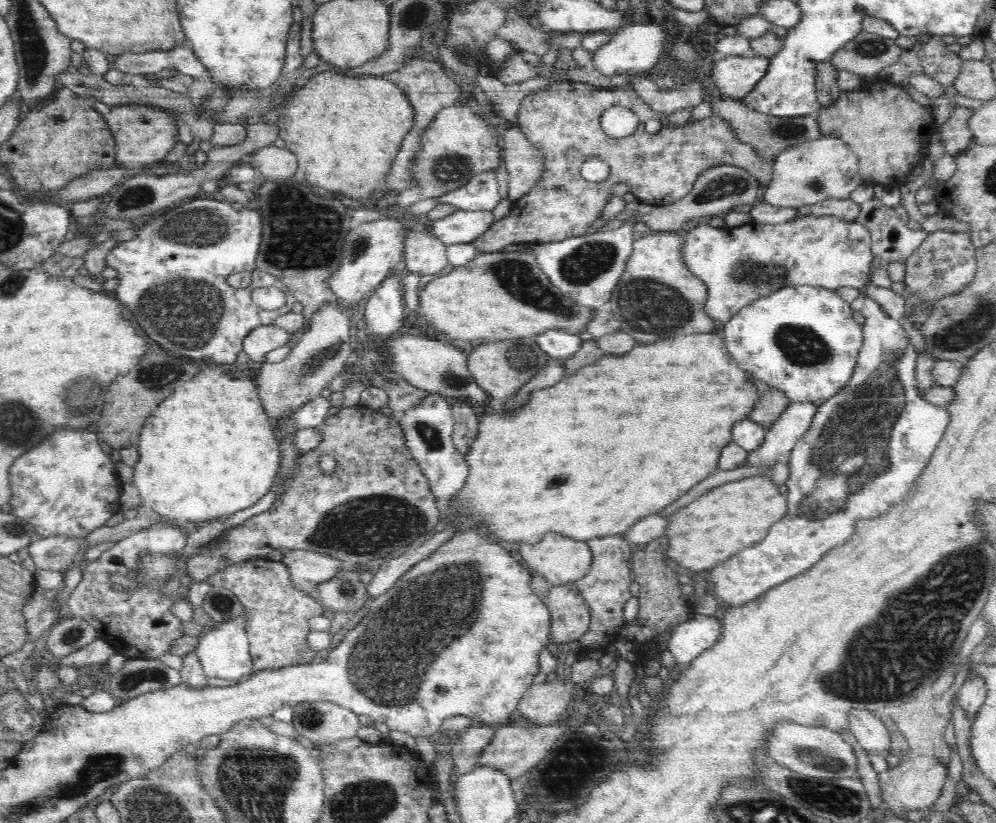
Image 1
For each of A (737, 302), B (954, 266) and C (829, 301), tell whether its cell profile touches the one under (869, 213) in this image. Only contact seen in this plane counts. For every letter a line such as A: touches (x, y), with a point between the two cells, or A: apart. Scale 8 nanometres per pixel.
A: touches (868, 232)
B: touches (918, 246)
C: apart

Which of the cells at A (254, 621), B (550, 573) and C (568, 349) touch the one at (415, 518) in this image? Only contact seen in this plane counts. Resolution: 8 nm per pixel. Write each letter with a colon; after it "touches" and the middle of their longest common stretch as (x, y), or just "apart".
A: touches (232, 565)
B: apart
C: apart

